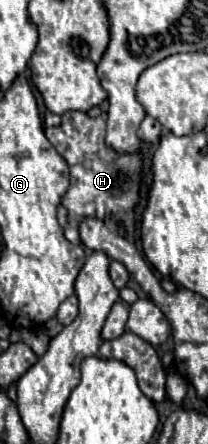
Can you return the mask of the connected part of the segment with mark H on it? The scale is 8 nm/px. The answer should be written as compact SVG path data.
M66 111L58 127L46 127L46 137L70 167L70 187L62 197L62 205L68 209L68 221L74 229L84 217L98 217L102 221L116 217L118 223L124 223L128 231L132 231L134 215L130 213L138 201L142 171L140 155L120 155L110 151L104 143L104 131L106 113L88 117L88 113L82 111Z

